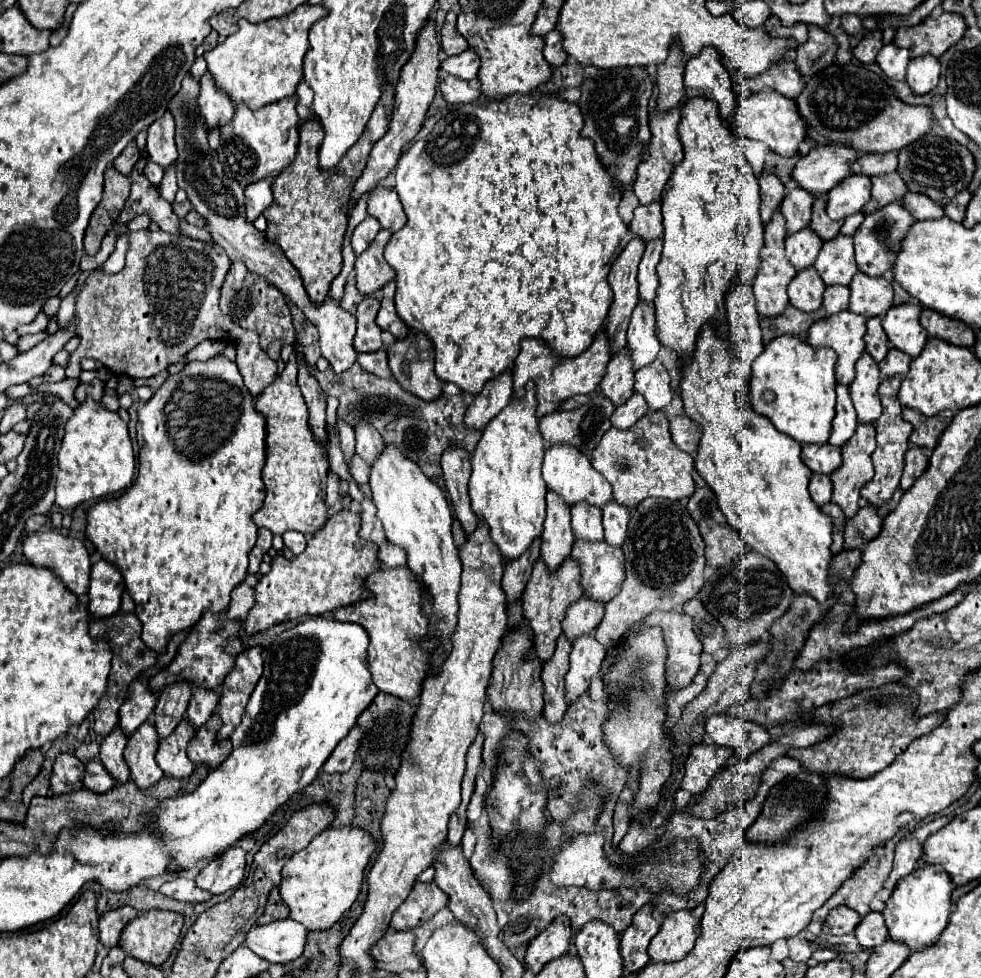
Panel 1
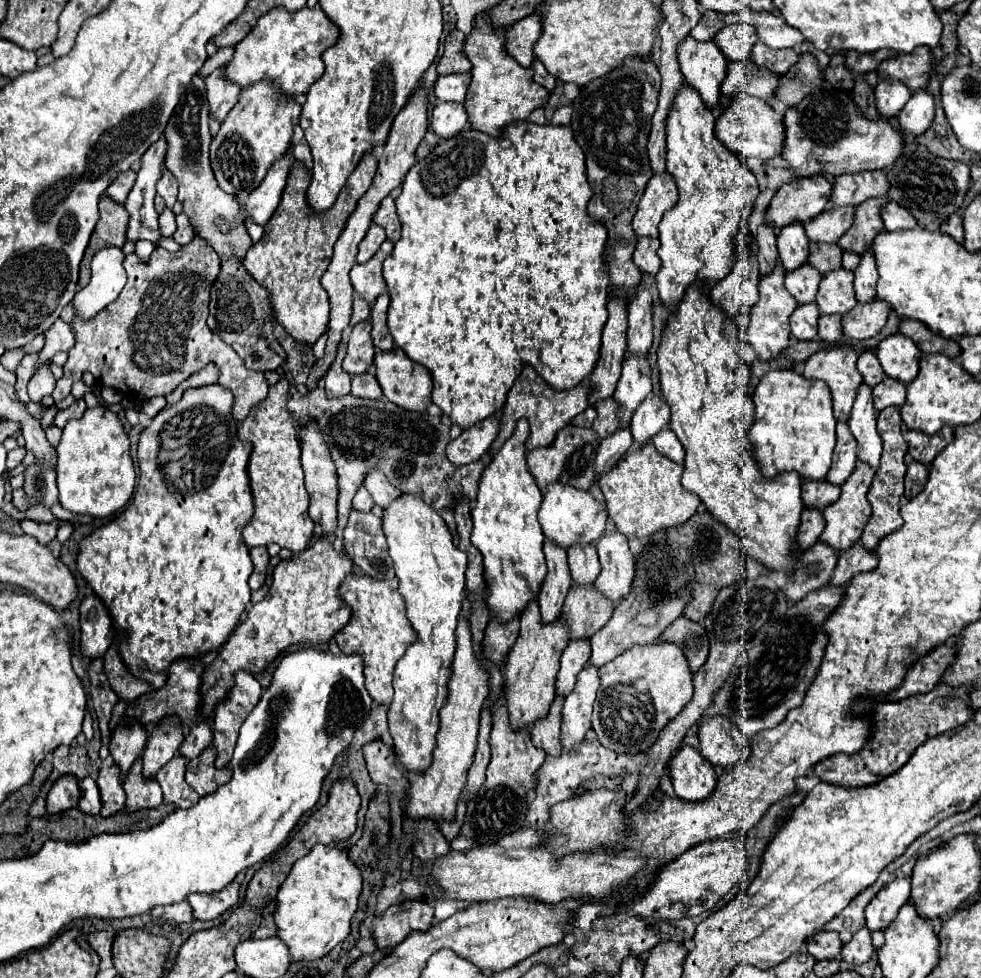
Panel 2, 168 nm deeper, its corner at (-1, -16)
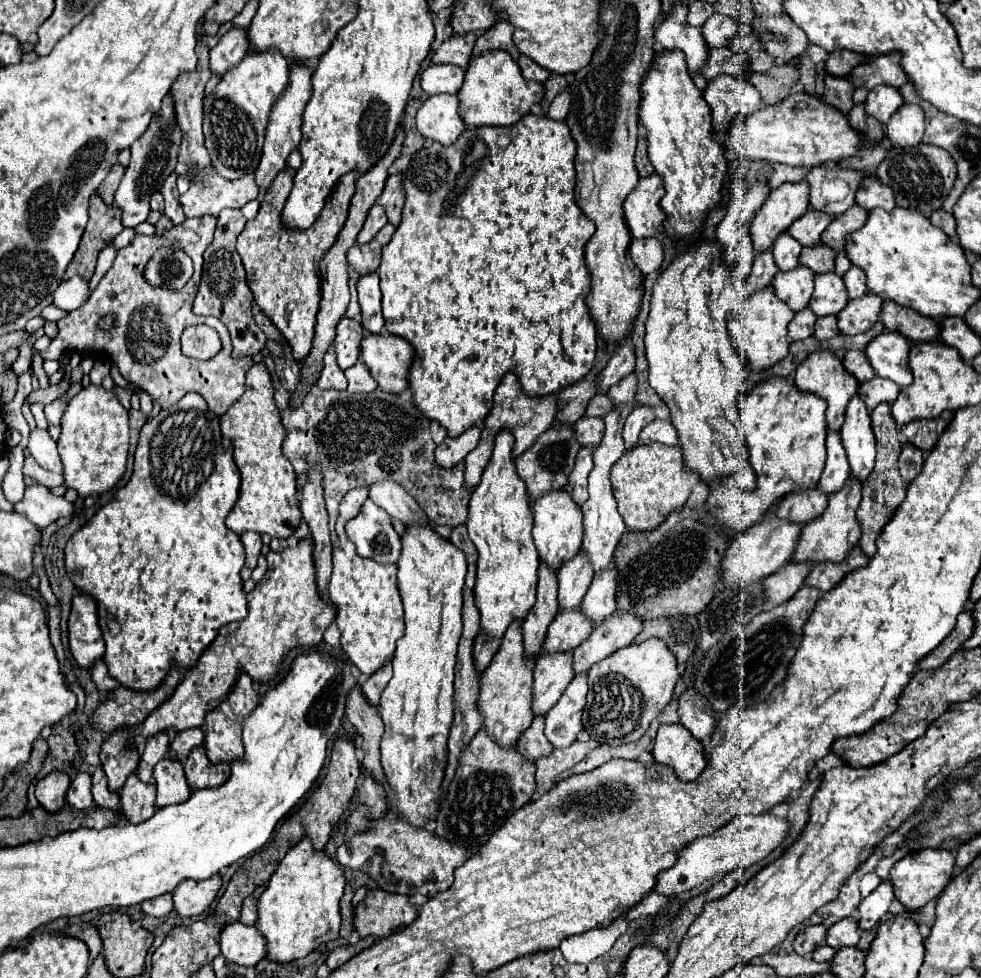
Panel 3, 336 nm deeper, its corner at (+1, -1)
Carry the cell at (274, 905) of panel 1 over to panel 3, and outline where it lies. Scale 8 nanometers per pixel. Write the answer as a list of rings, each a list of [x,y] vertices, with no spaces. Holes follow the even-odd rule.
[[[249,895],[245,899],[243,911],[241,911],[241,923],[245,923],[245,925],[257,923],[257,895]]]

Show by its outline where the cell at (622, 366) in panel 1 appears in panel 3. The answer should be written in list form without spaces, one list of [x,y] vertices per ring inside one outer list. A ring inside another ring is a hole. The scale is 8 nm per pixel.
[[[581,417],[575,425],[575,433],[581,445],[599,445],[603,431],[605,431],[605,423],[603,417]]]

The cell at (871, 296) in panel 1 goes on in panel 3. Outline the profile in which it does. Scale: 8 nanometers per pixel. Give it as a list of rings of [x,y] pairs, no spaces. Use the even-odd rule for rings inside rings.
[[[867,293],[865,297],[851,299],[847,307],[837,315],[839,331],[843,335],[865,333],[879,319],[881,307],[883,307],[883,299],[877,297],[875,293]]]

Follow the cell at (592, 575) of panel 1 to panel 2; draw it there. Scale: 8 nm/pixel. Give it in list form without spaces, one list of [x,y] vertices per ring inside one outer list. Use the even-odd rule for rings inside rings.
[[[571,588],[563,606],[563,622],[569,628],[569,640],[591,638],[611,618],[615,608],[607,608],[595,588]]]

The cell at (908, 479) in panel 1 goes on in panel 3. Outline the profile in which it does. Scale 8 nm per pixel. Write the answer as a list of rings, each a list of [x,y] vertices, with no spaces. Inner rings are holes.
[[[905,443],[899,455],[899,471],[905,483],[911,483],[923,469],[923,451],[911,443]]]

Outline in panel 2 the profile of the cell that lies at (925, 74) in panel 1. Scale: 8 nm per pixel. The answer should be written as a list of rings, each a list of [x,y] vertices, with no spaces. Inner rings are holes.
[[[925,90],[913,92],[911,100],[905,104],[905,108],[897,116],[901,134],[919,138],[931,126],[933,110],[935,110],[935,102],[929,92],[925,92]]]

